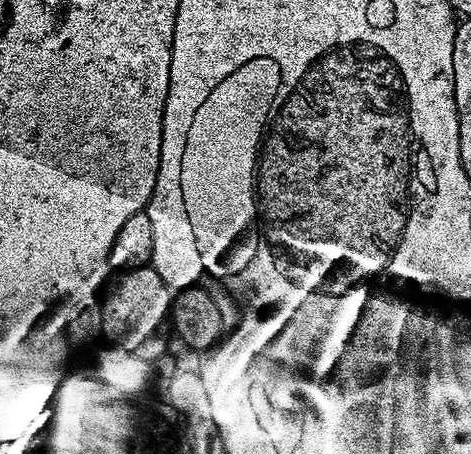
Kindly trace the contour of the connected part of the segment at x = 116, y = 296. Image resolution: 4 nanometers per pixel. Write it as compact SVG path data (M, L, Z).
M153 267L128 269L120 272L105 300L103 331L108 342L119 345L125 351L133 351L141 359L153 362L162 353L168 352L169 346L163 338L163 325L168 324L171 315L173 290L165 284L161 275Z

